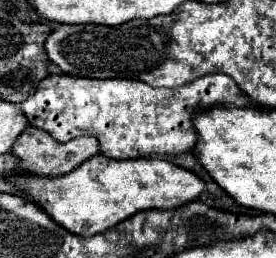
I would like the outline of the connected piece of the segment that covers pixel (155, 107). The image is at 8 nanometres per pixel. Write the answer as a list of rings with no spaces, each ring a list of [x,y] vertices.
[[[48,74],[36,86],[34,96],[22,102],[22,112],[36,128],[44,128],[56,142],[68,142],[78,136],[94,136],[100,142],[100,154],[106,158],[140,158],[150,154],[184,154],[196,144],[192,128],[194,112],[218,104],[254,106],[248,96],[236,88],[224,74],[208,74],[180,88],[152,88],[140,80],[128,78],[78,78],[68,74]]]

